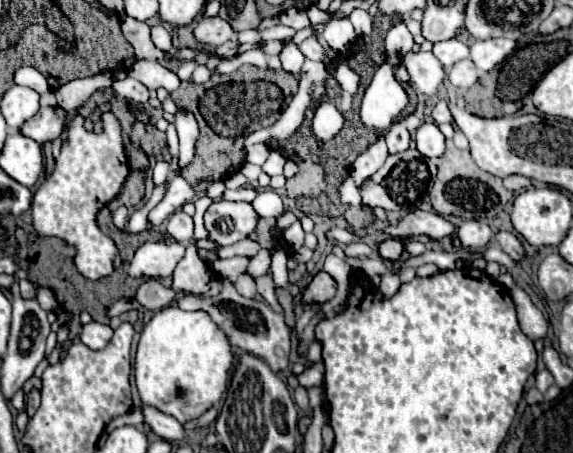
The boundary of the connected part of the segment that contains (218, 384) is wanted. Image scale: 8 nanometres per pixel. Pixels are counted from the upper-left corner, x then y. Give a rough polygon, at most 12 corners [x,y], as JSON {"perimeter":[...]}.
{"perimeter":[[205,310],[145,324],[143,404],[185,424],[225,396],[235,352]]}

